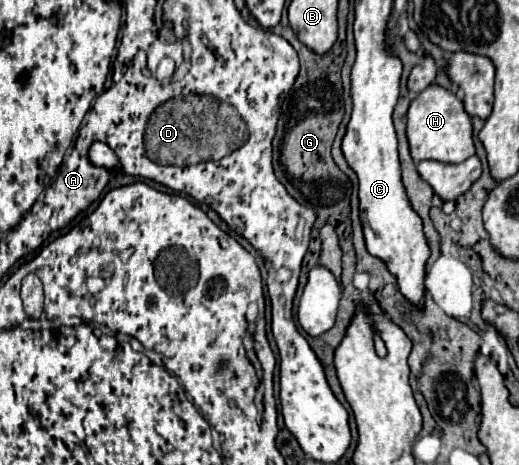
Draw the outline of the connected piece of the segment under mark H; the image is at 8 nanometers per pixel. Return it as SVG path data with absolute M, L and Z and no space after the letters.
M439 84L427 86L409 106L407 114L407 138L411 146L411 156L415 162L439 160L449 164L459 164L475 154L473 126L471 118L463 108L463 102Z

